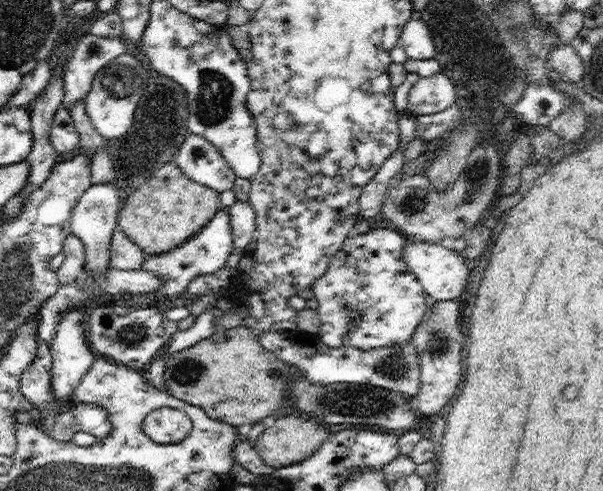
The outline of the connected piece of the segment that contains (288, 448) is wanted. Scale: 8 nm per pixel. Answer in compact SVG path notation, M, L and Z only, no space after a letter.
M288 416L277 419L273 427L259 435L253 447L266 465L273 468L287 467L303 462L304 459L313 455L325 441L329 440L333 432L334 428L322 421Z

